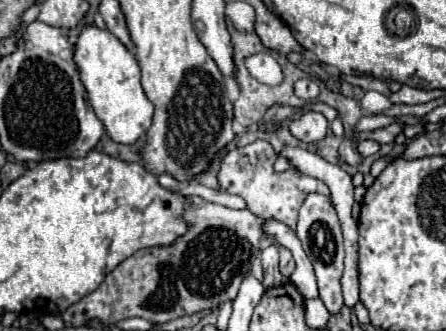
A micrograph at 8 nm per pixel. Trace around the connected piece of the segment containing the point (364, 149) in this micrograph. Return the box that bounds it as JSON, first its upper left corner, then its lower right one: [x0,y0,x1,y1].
[357,140,381,158]

